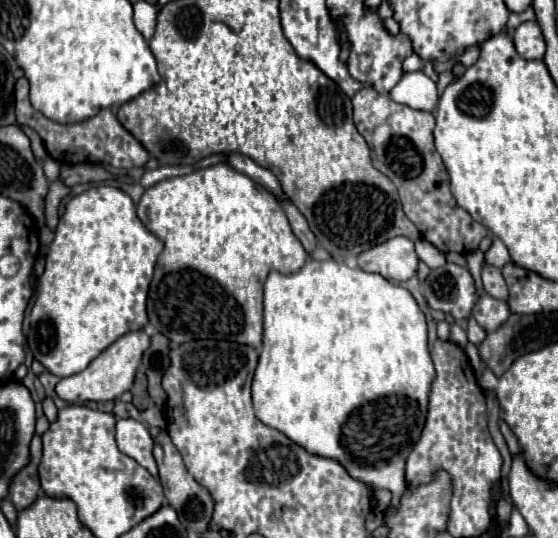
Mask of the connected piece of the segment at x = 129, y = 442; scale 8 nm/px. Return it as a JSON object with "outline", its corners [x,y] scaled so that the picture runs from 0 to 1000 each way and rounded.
{"outline":[[[210,779],[210,827],[213,838],[238,849],[271,883],[283,887],[283,870],[274,853],[274,816],[263,794],[242,779]]]}

